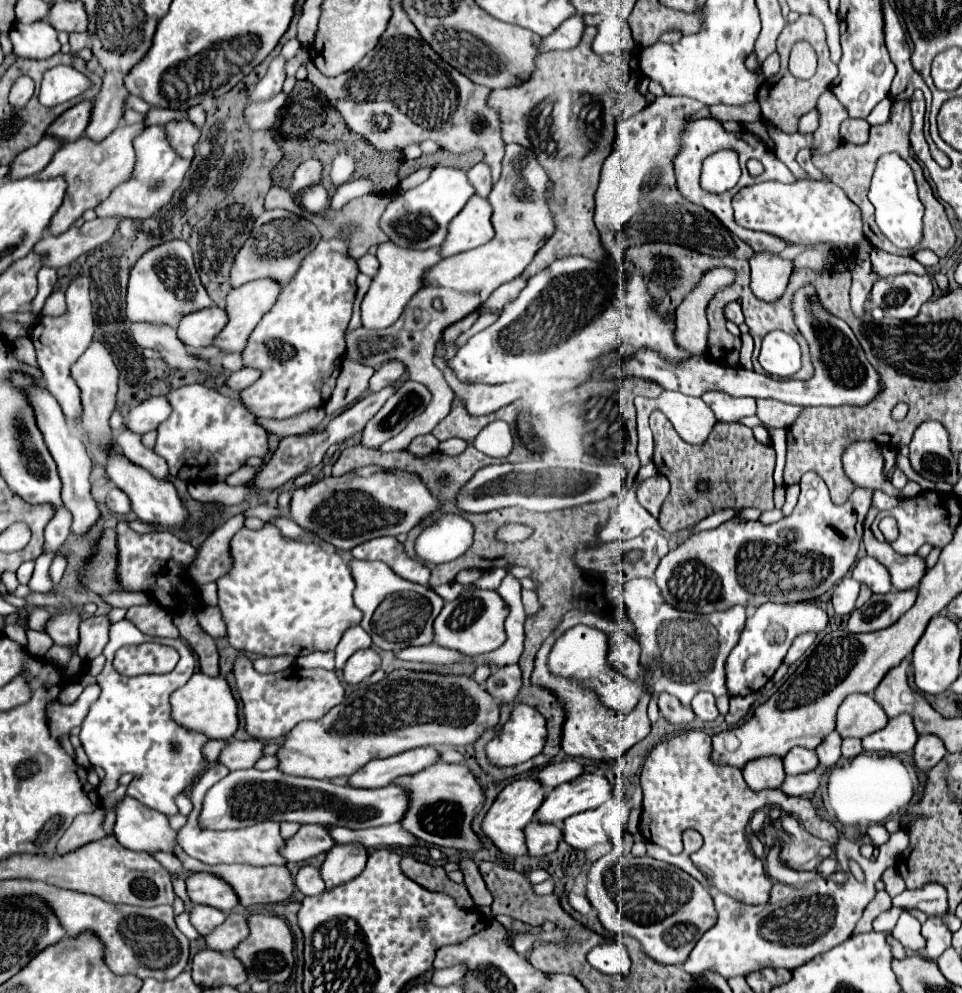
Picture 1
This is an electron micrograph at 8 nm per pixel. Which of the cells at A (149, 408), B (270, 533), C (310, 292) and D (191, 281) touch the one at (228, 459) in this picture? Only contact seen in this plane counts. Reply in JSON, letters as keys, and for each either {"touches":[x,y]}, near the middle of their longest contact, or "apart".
{"A":{"touches":[169,414]},"B":"apart","C":{"touches":[247,408]},"D":"apart"}

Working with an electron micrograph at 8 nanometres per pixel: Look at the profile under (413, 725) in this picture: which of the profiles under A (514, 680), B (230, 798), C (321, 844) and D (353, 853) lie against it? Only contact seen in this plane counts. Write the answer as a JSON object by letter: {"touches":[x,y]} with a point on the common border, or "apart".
{"A":{"touches":[491,695]},"B":{"touches":[301,776]},"C":"apart","D":"apart"}

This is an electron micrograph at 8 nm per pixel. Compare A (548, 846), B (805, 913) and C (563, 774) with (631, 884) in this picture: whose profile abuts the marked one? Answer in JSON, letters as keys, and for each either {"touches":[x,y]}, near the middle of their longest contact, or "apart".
{"A":"apart","B":{"touches":[705,932]},"C":"apart"}

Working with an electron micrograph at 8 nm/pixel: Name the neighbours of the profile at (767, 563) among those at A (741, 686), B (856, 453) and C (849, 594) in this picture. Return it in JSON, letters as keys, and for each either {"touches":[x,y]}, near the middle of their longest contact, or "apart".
{"A":{"touches":[773,602]},"B":{"touches":[865,488]},"C":{"touches":[836,583]}}

